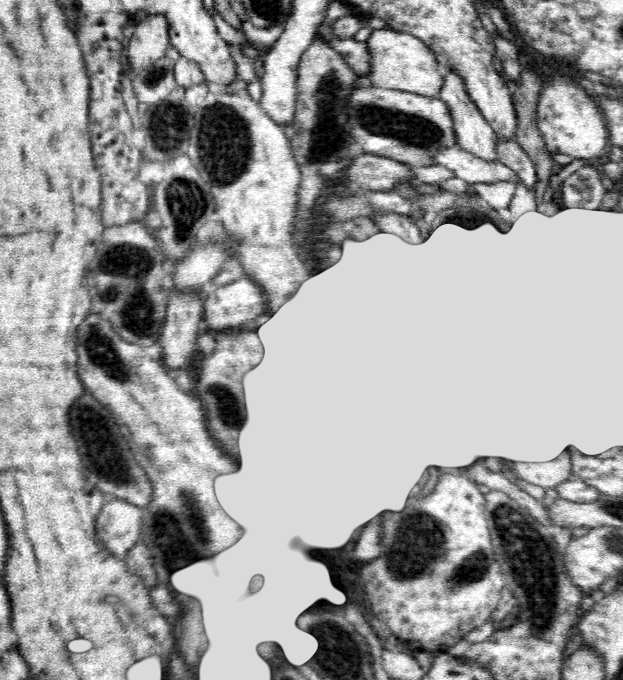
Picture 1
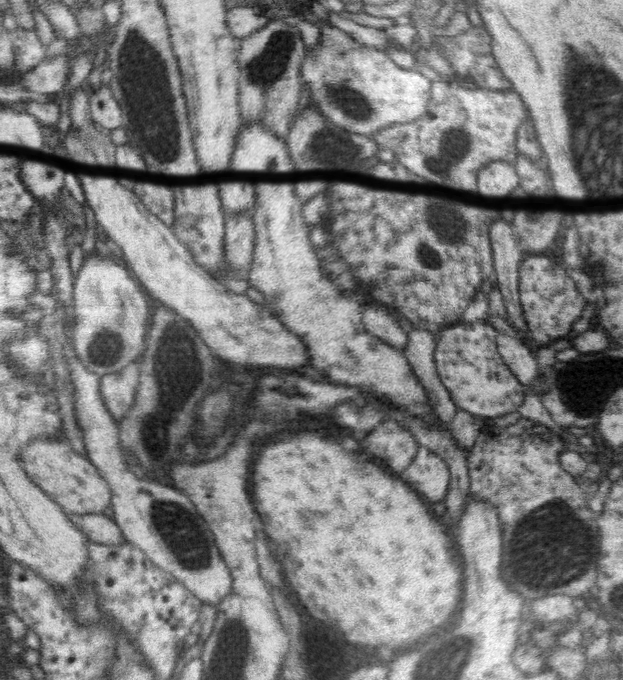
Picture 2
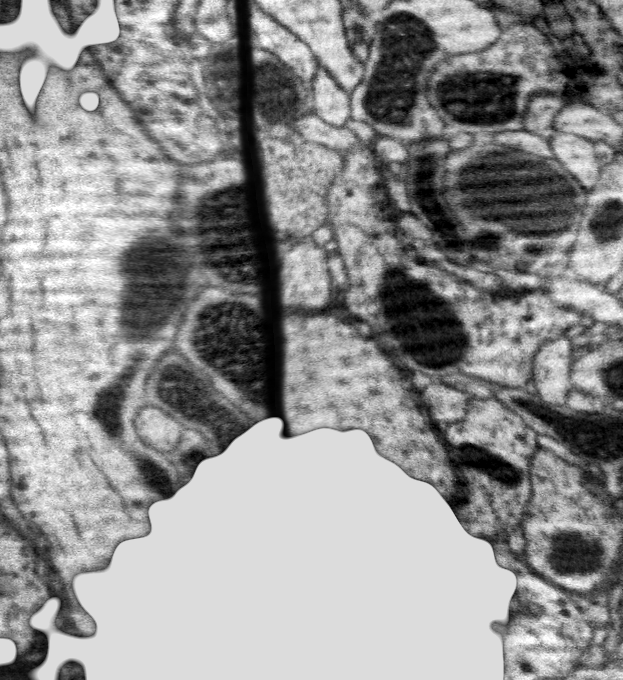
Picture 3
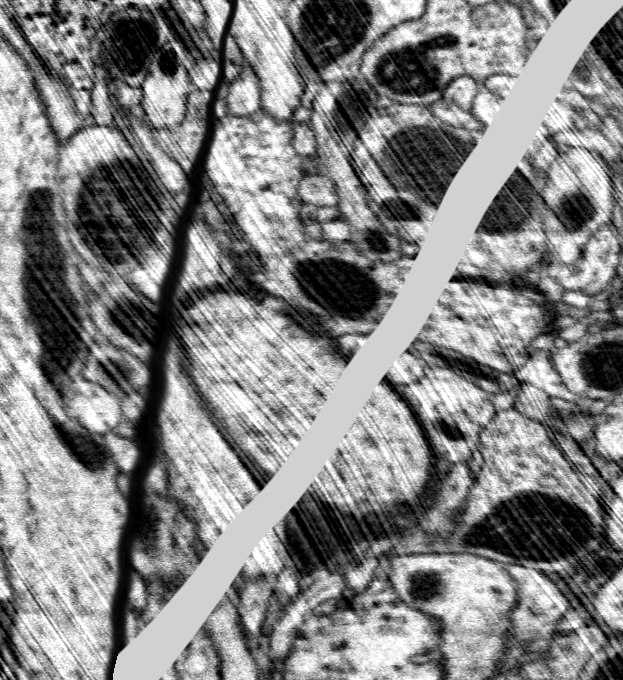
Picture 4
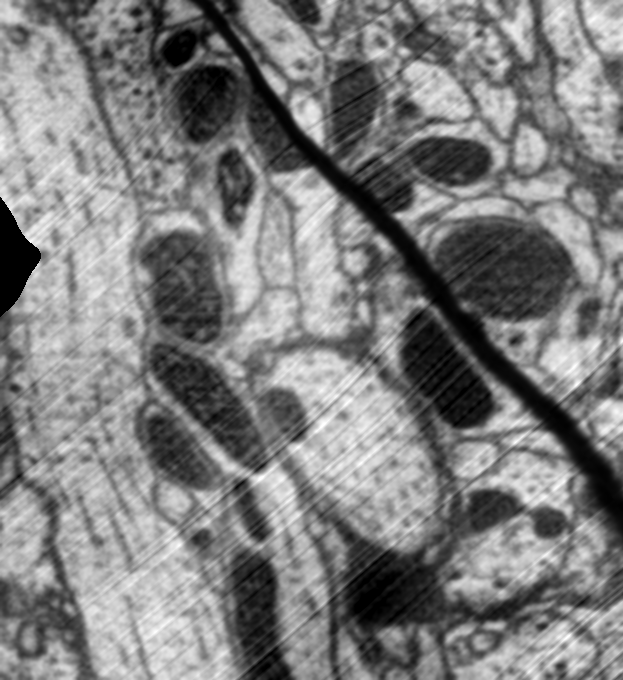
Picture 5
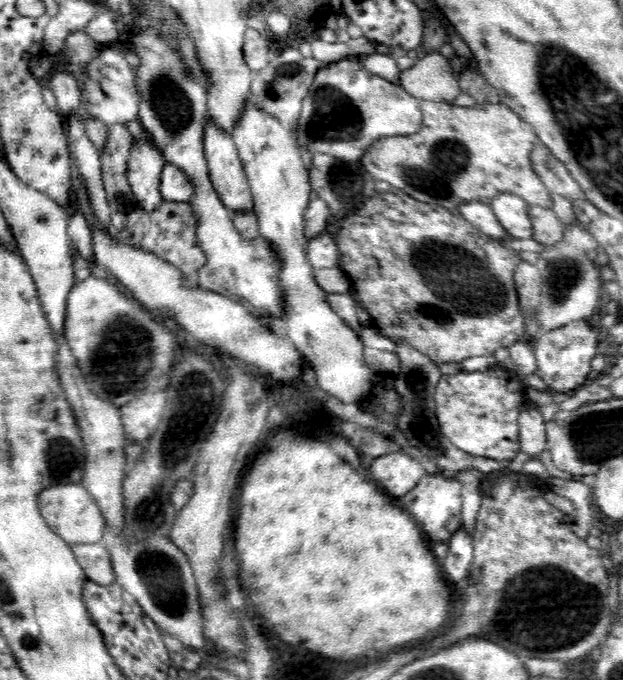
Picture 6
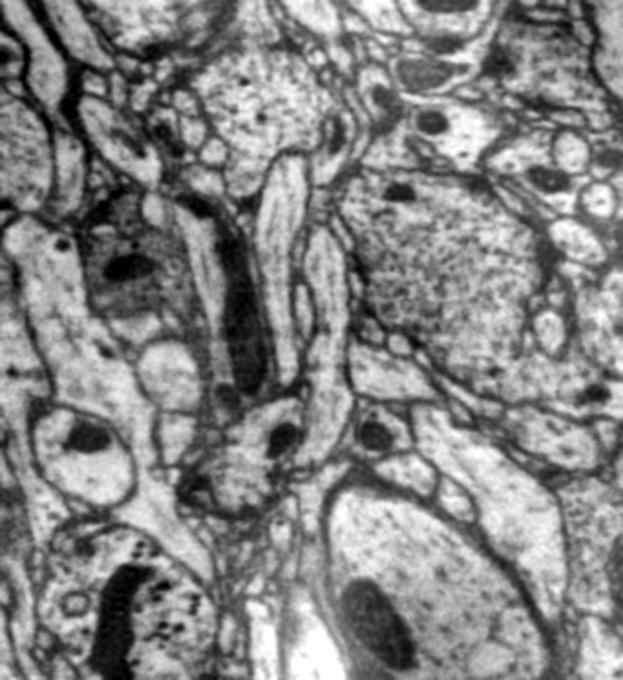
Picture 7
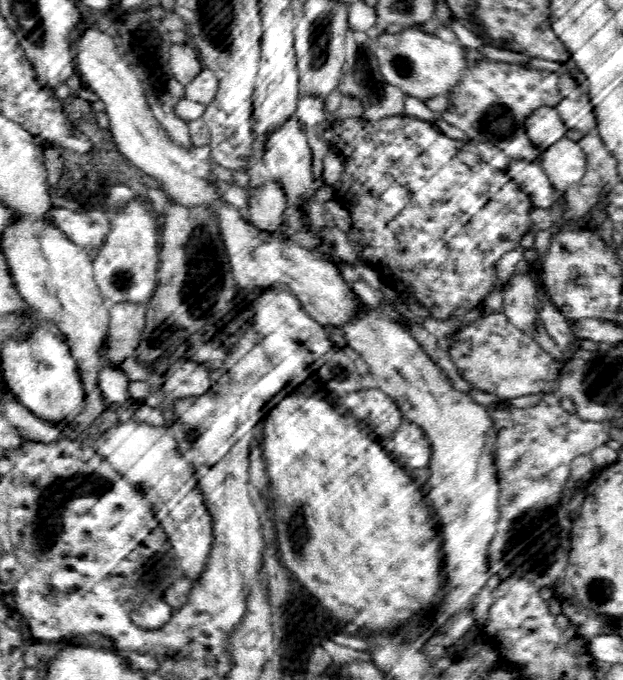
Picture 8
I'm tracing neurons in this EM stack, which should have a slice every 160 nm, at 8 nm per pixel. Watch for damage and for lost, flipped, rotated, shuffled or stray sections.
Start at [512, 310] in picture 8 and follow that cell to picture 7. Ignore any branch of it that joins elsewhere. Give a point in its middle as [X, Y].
[550, 328]

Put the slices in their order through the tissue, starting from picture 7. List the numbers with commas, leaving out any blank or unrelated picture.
7, 8, 2, 6, 4, 3, 5, 1

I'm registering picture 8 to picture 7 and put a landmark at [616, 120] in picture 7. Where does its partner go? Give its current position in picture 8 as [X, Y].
[583, 75]

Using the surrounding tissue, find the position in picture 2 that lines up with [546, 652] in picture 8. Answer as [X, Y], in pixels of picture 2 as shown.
[590, 648]

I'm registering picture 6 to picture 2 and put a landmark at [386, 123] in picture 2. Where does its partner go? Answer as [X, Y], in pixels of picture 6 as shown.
[381, 143]

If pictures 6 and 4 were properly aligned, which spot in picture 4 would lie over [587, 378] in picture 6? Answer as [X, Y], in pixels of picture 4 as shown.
[614, 294]

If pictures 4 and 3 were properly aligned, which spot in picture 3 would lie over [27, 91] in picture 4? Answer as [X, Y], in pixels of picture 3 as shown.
[107, 124]

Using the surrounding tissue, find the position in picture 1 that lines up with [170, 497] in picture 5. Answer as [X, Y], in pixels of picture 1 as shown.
[106, 516]

